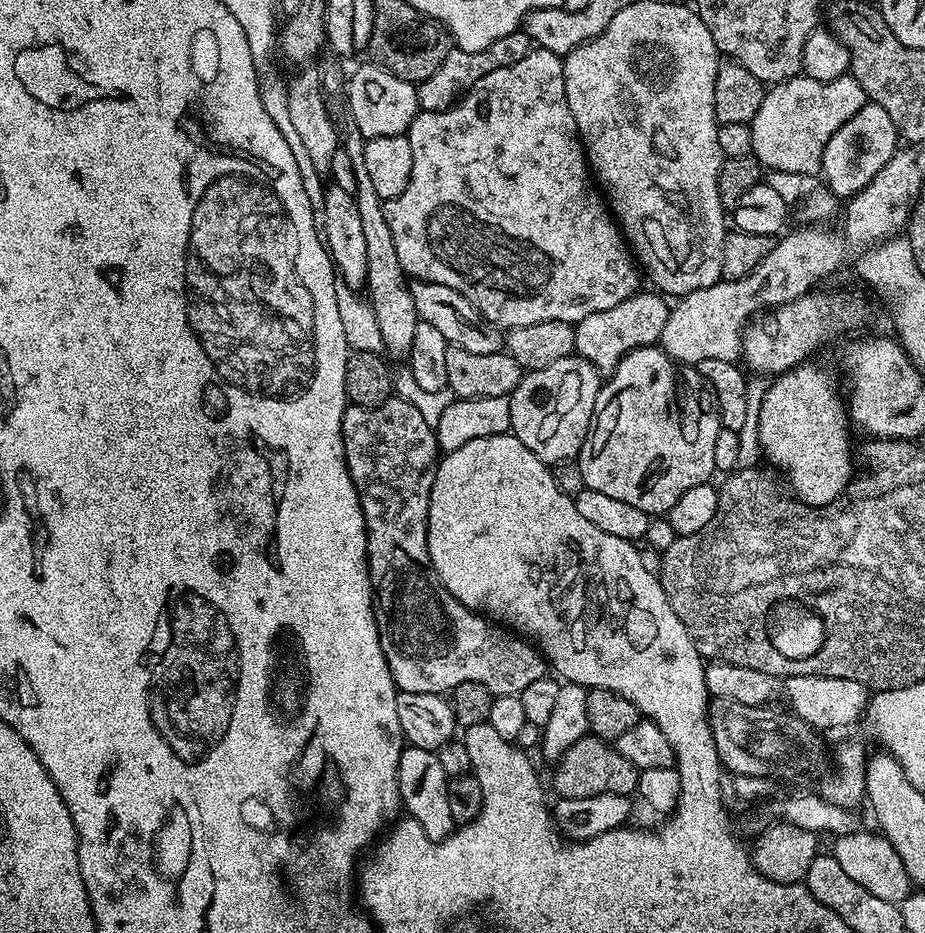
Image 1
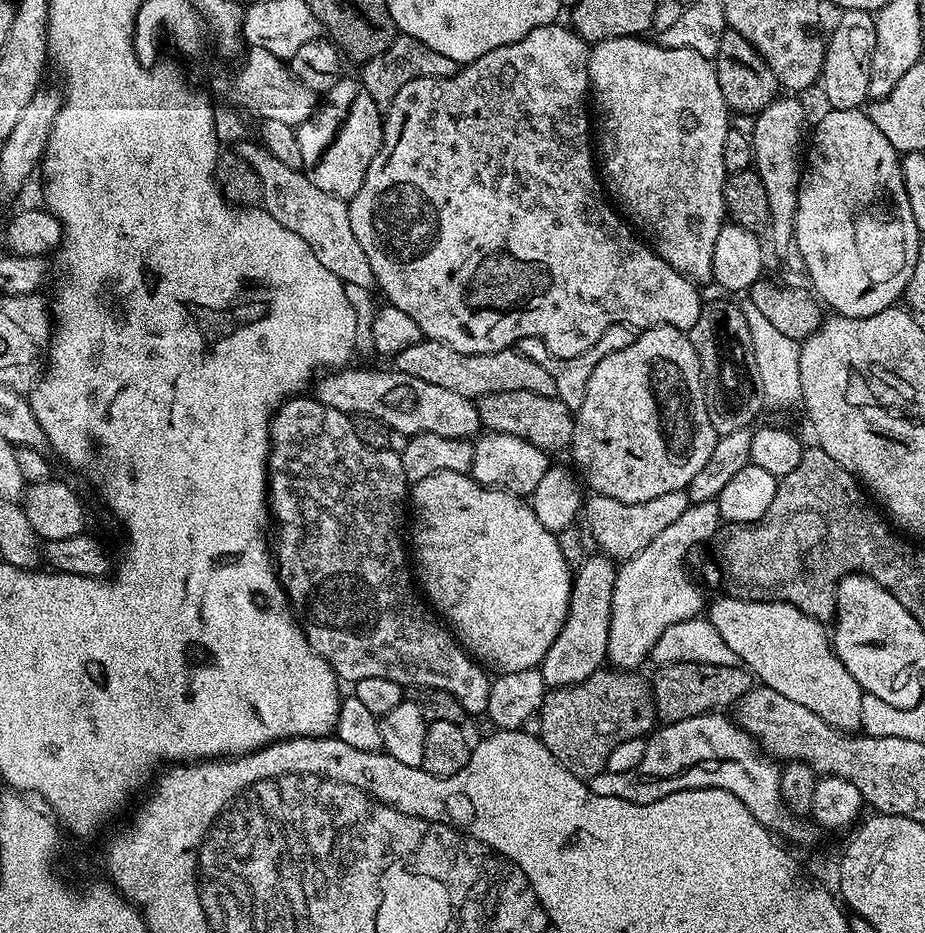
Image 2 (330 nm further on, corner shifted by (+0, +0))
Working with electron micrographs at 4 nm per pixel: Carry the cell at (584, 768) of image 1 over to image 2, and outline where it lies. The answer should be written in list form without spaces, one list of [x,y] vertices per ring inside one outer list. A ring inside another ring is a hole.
[[[605,666],[577,684],[551,689],[538,713],[540,740],[570,774],[589,781],[608,767],[614,746],[630,738],[647,737],[657,727],[658,717],[652,686],[636,670],[617,670]]]

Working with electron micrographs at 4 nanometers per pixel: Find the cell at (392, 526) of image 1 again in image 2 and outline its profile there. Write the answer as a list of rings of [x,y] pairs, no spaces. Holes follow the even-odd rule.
[[[293,398],[285,400],[272,418],[272,450],[268,464],[270,475],[270,512],[274,524],[280,527],[280,541],[274,544],[274,560],[278,565],[278,575],[286,593],[287,603],[293,613],[302,621],[304,637],[310,646],[323,660],[331,664],[341,681],[355,682],[362,678],[390,678],[402,686],[417,688],[437,688],[446,690],[462,702],[465,713],[469,717],[483,717],[488,711],[492,680],[489,673],[465,649],[455,635],[442,623],[441,617],[422,599],[410,567],[410,552],[406,547],[406,505],[410,500],[410,481],[402,466],[400,453],[391,448],[374,450],[354,434],[352,416],[342,410],[334,410],[334,406],[326,406],[315,398]]]

